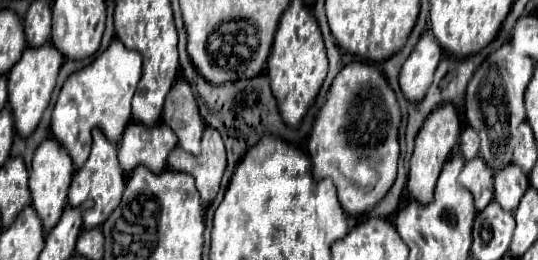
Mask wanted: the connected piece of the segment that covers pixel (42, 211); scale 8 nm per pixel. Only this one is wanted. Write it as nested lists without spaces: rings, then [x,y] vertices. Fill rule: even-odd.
[[[46,139],[36,149],[34,161],[32,161],[32,171],[30,171],[32,205],[42,219],[42,227],[46,233],[52,231],[54,225],[60,221],[60,215],[66,207],[66,195],[68,195],[68,185],[72,181],[72,175],[74,175],[74,165],[72,165],[72,159],[68,157],[68,153],[64,151],[64,147],[60,143],[56,143],[54,139]]]

